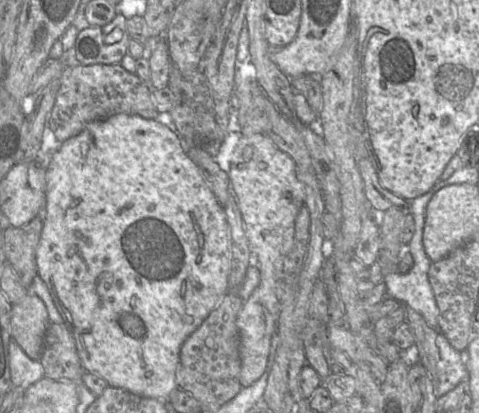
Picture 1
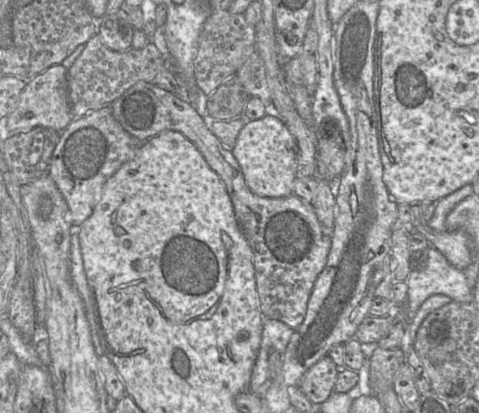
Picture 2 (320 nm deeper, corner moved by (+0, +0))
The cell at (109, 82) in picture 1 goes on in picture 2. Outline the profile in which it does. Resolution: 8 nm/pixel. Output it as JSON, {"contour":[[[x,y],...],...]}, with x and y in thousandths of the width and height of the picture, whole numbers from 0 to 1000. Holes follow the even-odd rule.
{"contour":[[[301,196],[284,201],[228,257],[238,286],[255,310],[290,339],[305,341],[338,317],[361,315],[380,322],[409,354],[436,404],[455,421],[466,441],[486,494],[495,538],[524,603],[539,729],[551,770],[582,775],[610,797],[624,792],[635,775],[656,685],[681,642],[691,600],[691,559],[668,542],[651,494],[614,470],[591,479],[555,479],[522,462],[484,366],[470,358],[436,315],[424,281],[401,252],[322,201]]]}

